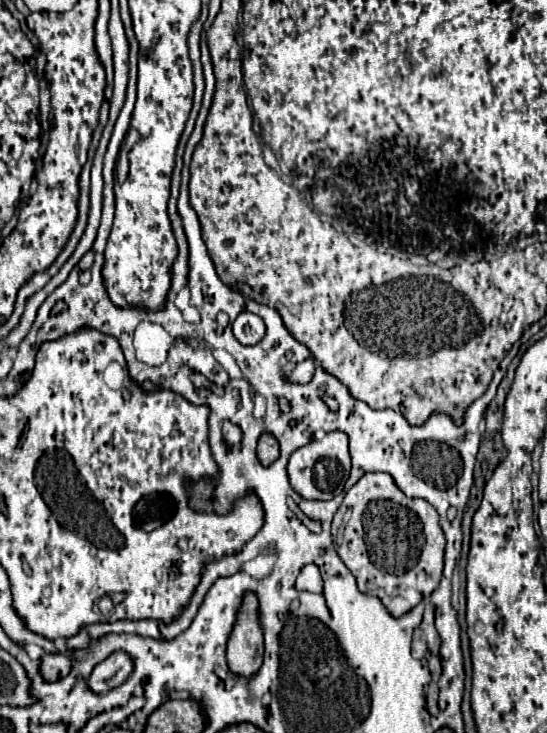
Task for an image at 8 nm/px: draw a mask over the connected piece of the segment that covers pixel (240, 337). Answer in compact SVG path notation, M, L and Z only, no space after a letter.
M242 312L234 324L232 324L232 330L234 330L234 336L240 344L246 344L246 346L254 346L258 344L264 334L266 334L266 328L264 328L264 322L256 314L250 314L250 312Z

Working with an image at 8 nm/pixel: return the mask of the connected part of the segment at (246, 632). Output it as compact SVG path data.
M246 592L228 640L228 668L238 676L250 676L262 666L264 630L260 626L260 602L254 592Z

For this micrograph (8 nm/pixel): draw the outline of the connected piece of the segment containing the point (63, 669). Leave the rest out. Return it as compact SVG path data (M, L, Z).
M58 652L58 654L46 654L46 656L42 658L42 666L40 666L42 676L44 676L44 680L48 680L48 682L60 680L60 678L68 676L68 674L70 674L70 668L72 668L70 656L60 654L60 652Z

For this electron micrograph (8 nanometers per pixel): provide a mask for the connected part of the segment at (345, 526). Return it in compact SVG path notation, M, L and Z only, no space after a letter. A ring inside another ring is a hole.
M368 472L346 492L342 506L334 516L332 534L334 538L340 536L334 546L346 568L356 576L358 590L378 596L392 616L398 618L406 614L438 588L438 582L442 578L442 558L446 542L444 532L438 524L438 514L426 500L406 498L390 474Z

